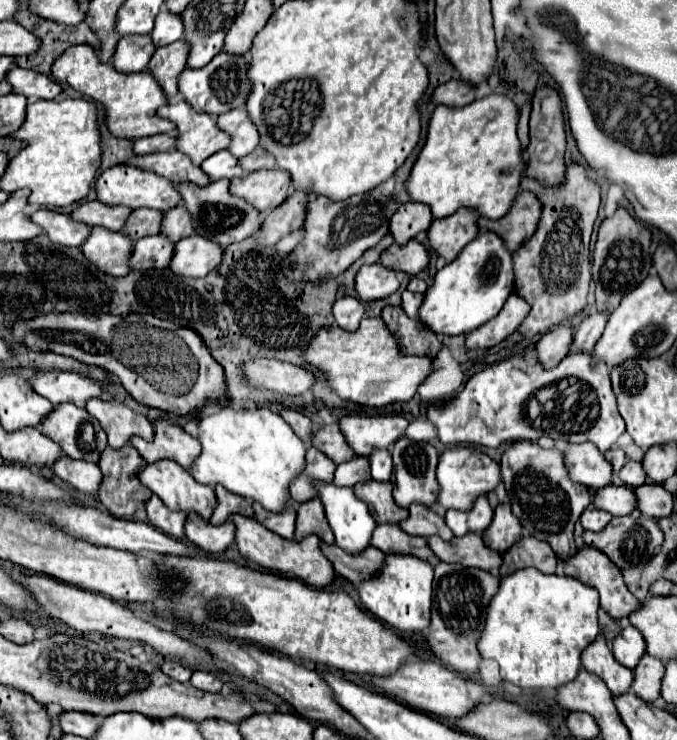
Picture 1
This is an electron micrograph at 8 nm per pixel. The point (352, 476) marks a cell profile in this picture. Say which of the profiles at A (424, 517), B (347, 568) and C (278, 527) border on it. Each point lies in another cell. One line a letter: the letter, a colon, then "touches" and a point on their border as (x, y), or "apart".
A: apart
B: apart
C: apart

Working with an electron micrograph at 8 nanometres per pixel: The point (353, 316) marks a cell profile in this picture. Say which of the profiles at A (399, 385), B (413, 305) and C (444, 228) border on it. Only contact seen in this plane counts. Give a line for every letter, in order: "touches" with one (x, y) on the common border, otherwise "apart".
A: touches (349, 330)
B: apart
C: apart

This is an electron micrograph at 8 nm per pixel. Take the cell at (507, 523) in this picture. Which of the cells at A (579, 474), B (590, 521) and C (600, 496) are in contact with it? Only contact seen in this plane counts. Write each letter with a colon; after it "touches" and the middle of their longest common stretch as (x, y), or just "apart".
A: apart
B: apart
C: apart

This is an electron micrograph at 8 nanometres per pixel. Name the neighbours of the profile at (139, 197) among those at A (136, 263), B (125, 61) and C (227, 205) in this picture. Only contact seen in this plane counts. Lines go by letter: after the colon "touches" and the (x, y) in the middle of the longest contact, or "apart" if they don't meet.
A: apart
B: apart
C: touches (178, 193)

